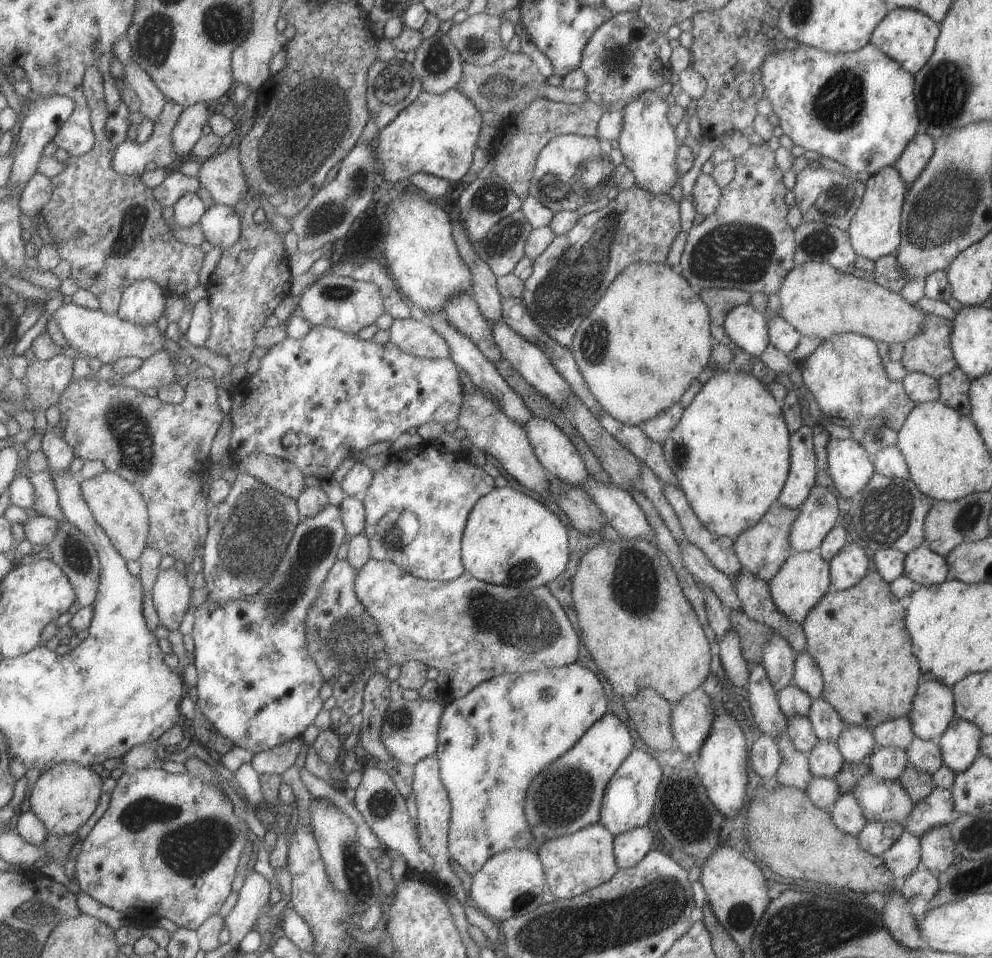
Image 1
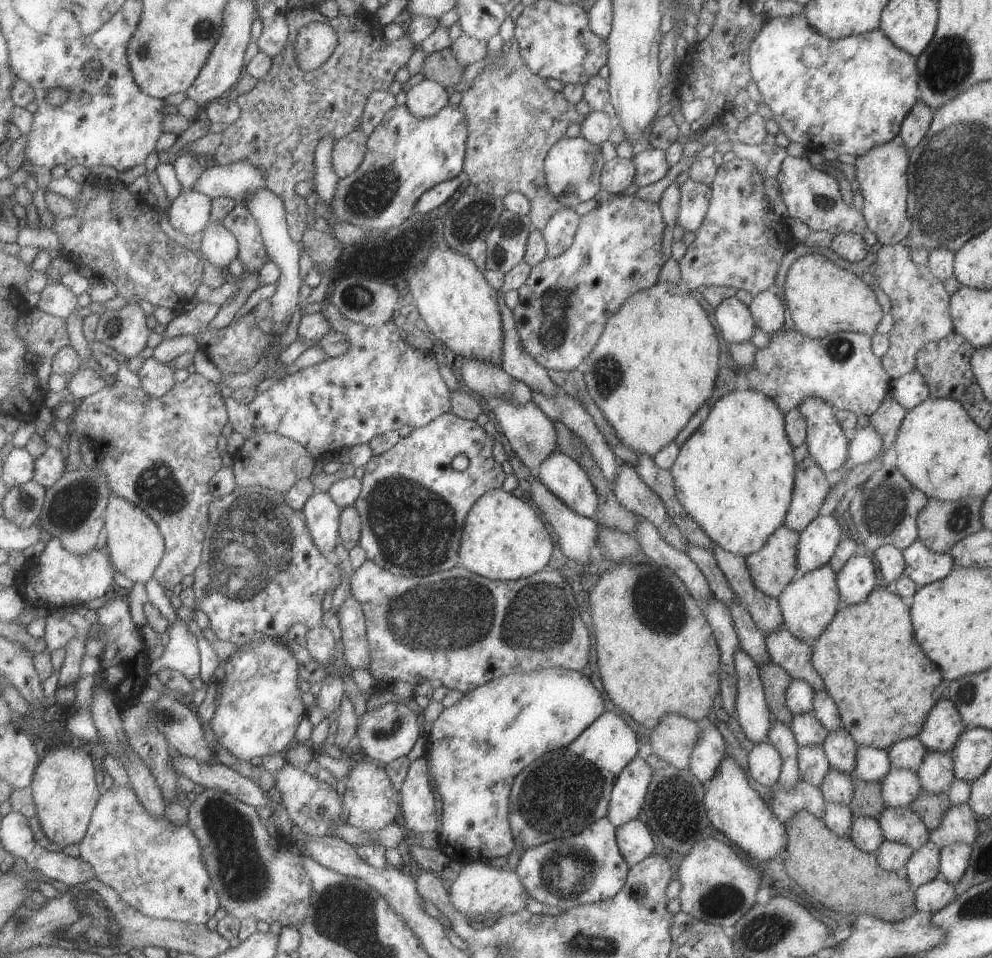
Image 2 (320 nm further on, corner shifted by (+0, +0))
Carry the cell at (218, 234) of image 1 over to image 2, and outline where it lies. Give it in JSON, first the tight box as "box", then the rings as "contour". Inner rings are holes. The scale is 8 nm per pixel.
{"box":[198,221,239,271],"contour":[[[213,221],[203,230],[198,247],[209,262],[223,271],[239,256],[239,242],[235,234],[227,230],[221,221]]]}

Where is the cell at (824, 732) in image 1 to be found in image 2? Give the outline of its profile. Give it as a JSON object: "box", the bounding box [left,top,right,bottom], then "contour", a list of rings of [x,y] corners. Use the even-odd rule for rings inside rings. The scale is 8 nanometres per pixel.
{"box":[820,728,856,778],"contour":[[[843,728],[828,732],[820,746],[831,769],[855,778],[856,744],[851,735]]]}

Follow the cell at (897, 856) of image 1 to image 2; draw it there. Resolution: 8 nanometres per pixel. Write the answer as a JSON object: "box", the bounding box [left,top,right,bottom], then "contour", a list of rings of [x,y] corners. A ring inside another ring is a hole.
{"box":[901,840,940,888],"contour":[[[927,840],[917,850],[912,851],[901,872],[913,888],[939,878],[940,847]]]}

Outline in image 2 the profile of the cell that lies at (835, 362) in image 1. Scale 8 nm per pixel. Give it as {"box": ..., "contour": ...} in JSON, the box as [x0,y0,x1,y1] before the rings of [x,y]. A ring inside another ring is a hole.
{"box":[737,328,890,416],"contour":[[[783,328],[777,329],[767,346],[758,348],[754,352],[753,360],[749,367],[739,367],[737,375],[741,374],[748,380],[748,388],[762,392],[777,405],[785,414],[807,397],[817,397],[829,403],[833,408],[843,409],[868,416],[881,404],[882,398],[890,387],[890,378],[883,370],[880,357],[875,356],[870,347],[870,336],[865,333],[841,331],[825,335],[820,339],[812,339],[798,330]]]}

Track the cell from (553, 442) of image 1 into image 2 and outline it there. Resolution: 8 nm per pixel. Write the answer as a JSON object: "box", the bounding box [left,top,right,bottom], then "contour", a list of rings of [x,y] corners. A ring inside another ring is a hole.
{"box":[537,450,597,518],"contour":[[[555,450],[537,468],[537,476],[569,510],[580,517],[594,518],[597,497],[583,469],[572,458]]]}

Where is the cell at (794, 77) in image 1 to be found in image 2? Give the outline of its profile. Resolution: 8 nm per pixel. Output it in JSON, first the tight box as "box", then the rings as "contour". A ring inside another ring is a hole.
{"box":[748,11,919,157],"contour":[[[803,11],[789,16],[765,18],[760,31],[754,36],[754,39],[748,46],[748,65],[752,80],[755,82],[760,96],[763,96],[762,102],[769,106],[772,119],[777,123],[778,130],[790,142],[801,144],[806,151],[820,152],[827,148],[834,150],[837,154],[851,154],[851,156],[855,157],[861,156],[865,151],[877,147],[878,144],[889,142],[891,139],[897,139],[901,121],[905,118],[909,109],[919,100],[916,58],[891,43],[879,27],[863,34],[830,39],[810,26]]]}

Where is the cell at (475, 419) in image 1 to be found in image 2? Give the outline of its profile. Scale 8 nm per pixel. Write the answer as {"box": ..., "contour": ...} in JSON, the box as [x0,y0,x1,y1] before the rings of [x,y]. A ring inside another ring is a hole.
{"box":[528,477,598,565],"contour":[[[536,477],[528,479],[531,500],[533,504],[543,512],[543,518],[549,522],[557,542],[560,546],[560,552],[569,560],[578,562],[580,565],[589,565],[593,563],[589,557],[589,550],[596,544],[598,523],[594,518],[580,517],[576,512],[569,510],[553,493]]]}

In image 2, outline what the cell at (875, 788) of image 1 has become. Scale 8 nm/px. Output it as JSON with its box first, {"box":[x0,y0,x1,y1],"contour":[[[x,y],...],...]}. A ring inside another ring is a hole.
{"box":[877,807,928,850],"contour":[[[887,807],[877,818],[884,840],[910,846],[917,850],[928,840],[928,830],[911,808]]]}

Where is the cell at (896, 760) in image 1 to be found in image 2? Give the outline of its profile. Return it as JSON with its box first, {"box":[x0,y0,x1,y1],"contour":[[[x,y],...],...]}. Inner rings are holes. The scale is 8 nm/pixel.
{"box":[880,766,923,808],"contour":[[[893,766],[880,782],[881,796],[887,807],[909,808],[921,790],[923,788],[916,772]]]}

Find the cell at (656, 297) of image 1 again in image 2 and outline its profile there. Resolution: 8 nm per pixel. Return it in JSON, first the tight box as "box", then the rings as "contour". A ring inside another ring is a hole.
{"box":[583,282,720,458],"contour":[[[657,282],[648,289],[633,293],[606,320],[603,332],[599,335],[595,348],[593,348],[583,360],[586,364],[583,373],[584,381],[591,400],[601,411],[605,420],[613,427],[621,444],[624,444],[628,449],[636,452],[636,454],[649,455],[652,458],[656,452],[659,452],[677,436],[677,433],[690,421],[690,418],[697,408],[705,404],[707,399],[711,396],[715,386],[716,376],[720,369],[717,363],[718,356],[719,344],[717,343],[715,330],[713,330],[713,326],[711,326],[707,314],[703,311],[699,303],[697,303],[697,300],[691,296],[691,294],[684,291],[681,286]]]}

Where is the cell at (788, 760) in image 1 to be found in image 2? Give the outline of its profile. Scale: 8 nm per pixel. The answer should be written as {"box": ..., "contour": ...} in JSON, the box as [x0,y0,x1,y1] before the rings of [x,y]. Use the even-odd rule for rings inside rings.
{"box":[767,780,825,825],"contour":[[[799,780],[795,787],[787,790],[777,782],[771,786],[771,792],[771,800],[767,805],[784,825],[797,811],[811,813],[818,819],[822,817],[825,802],[820,787]]]}

